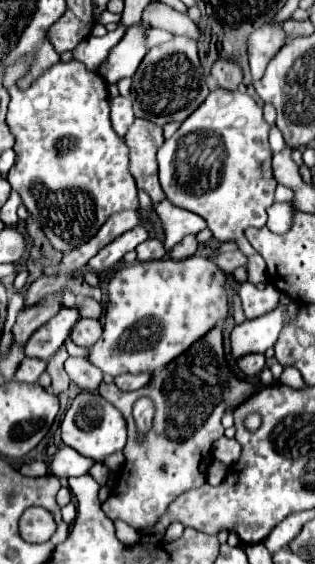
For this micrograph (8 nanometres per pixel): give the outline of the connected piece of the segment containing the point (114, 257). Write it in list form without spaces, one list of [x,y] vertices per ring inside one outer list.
[[[137,226],[137,228],[129,230],[129,232],[125,232],[121,238],[115,238],[115,240],[113,240],[109,246],[105,246],[103,250],[99,250],[99,254],[97,254],[93,260],[89,260],[87,268],[89,268],[91,272],[95,272],[95,274],[107,272],[107,270],[115,268],[117,262],[119,262],[127,252],[135,250],[135,246],[139,246],[139,244],[145,242],[145,240],[147,240],[147,230],[141,228],[141,226]]]

